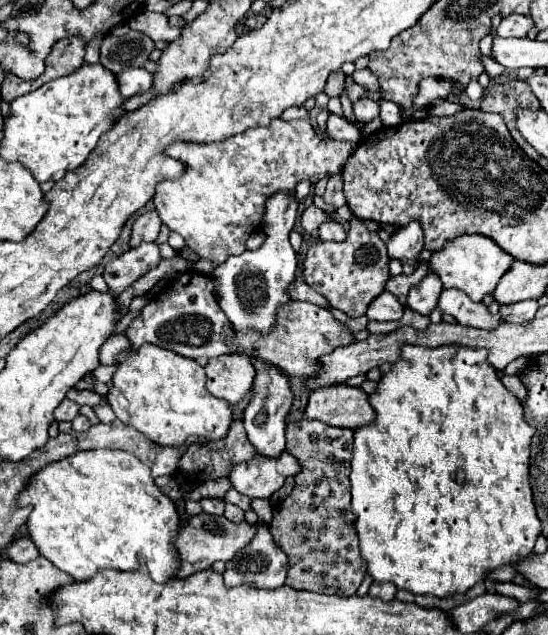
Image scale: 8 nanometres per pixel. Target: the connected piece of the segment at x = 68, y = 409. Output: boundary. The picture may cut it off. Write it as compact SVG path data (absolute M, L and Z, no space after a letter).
M64 400L62 402L62 406L58 406L58 410L54 412L54 416L56 416L56 420L60 422L60 420L74 420L76 416L80 416L80 404L76 404L76 402L72 402L72 400Z

